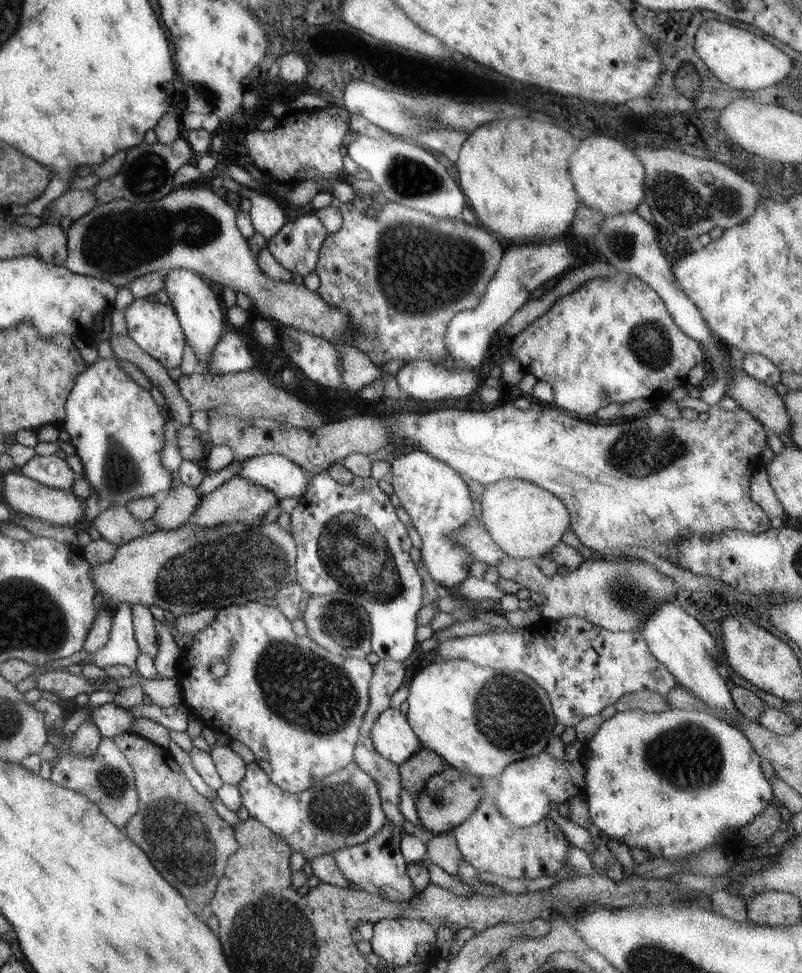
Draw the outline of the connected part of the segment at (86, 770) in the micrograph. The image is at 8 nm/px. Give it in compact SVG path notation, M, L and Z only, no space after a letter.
M102 737L92 756L63 753L62 758L51 767L50 782L56 786L77 792L98 807L98 810L117 828L137 812L138 795L134 773L125 756L108 737Z

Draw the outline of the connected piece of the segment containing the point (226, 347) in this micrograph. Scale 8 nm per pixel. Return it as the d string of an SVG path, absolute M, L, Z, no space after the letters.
M225 332L212 351L204 372L225 375L250 370L255 366L253 354L237 332Z

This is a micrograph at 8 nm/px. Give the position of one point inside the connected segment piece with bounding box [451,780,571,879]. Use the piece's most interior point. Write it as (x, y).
(486, 841)

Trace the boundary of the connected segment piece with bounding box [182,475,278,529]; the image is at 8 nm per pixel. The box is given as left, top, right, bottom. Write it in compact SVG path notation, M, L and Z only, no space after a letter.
M237 475L223 482L206 496L201 496L193 513L182 525L207 529L233 522L241 522L245 526L259 524L265 513L275 504L278 504L278 500L271 491Z

